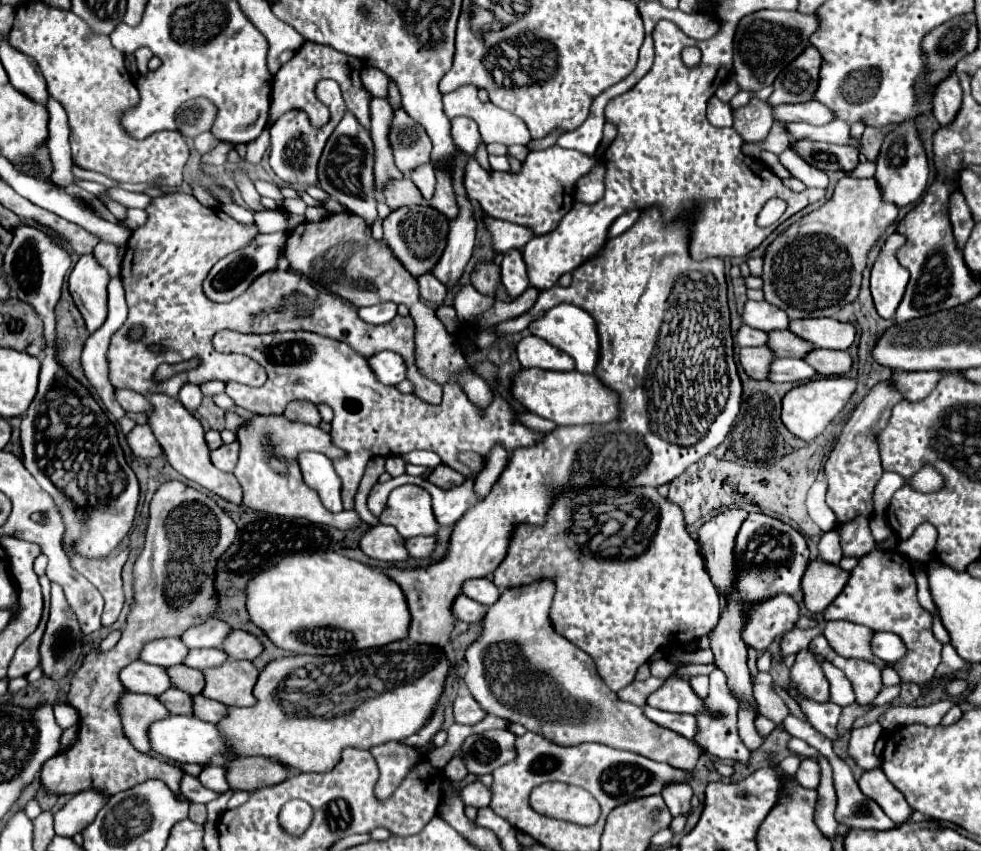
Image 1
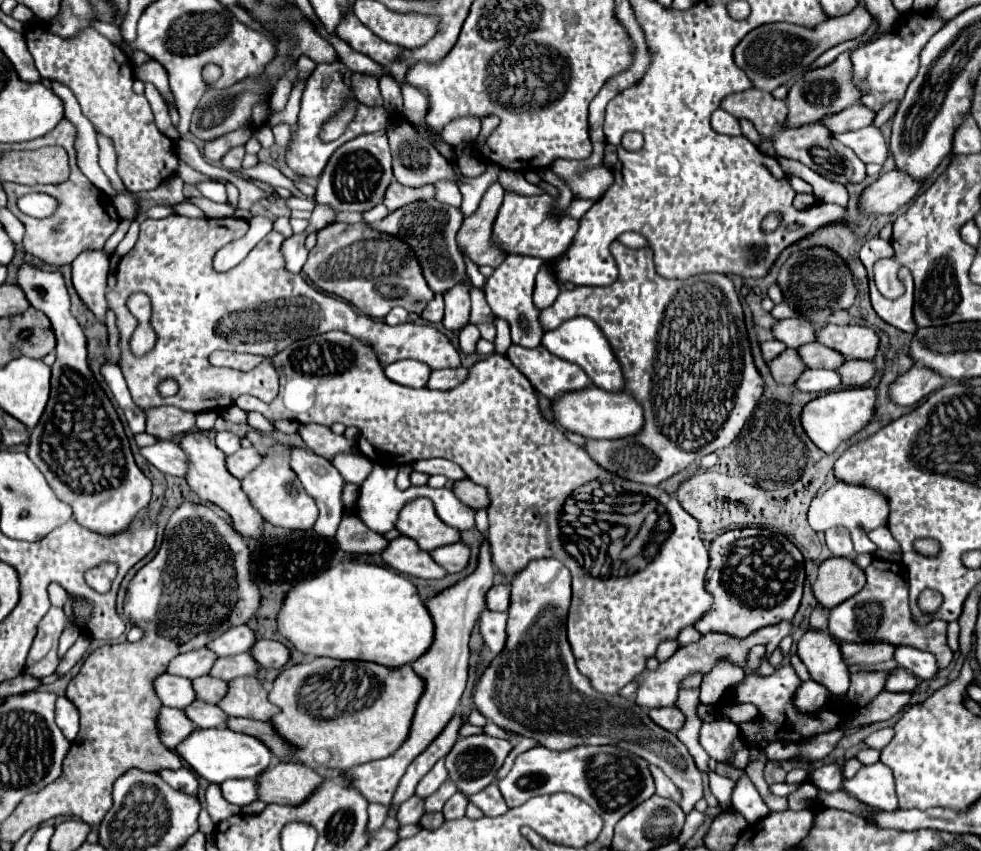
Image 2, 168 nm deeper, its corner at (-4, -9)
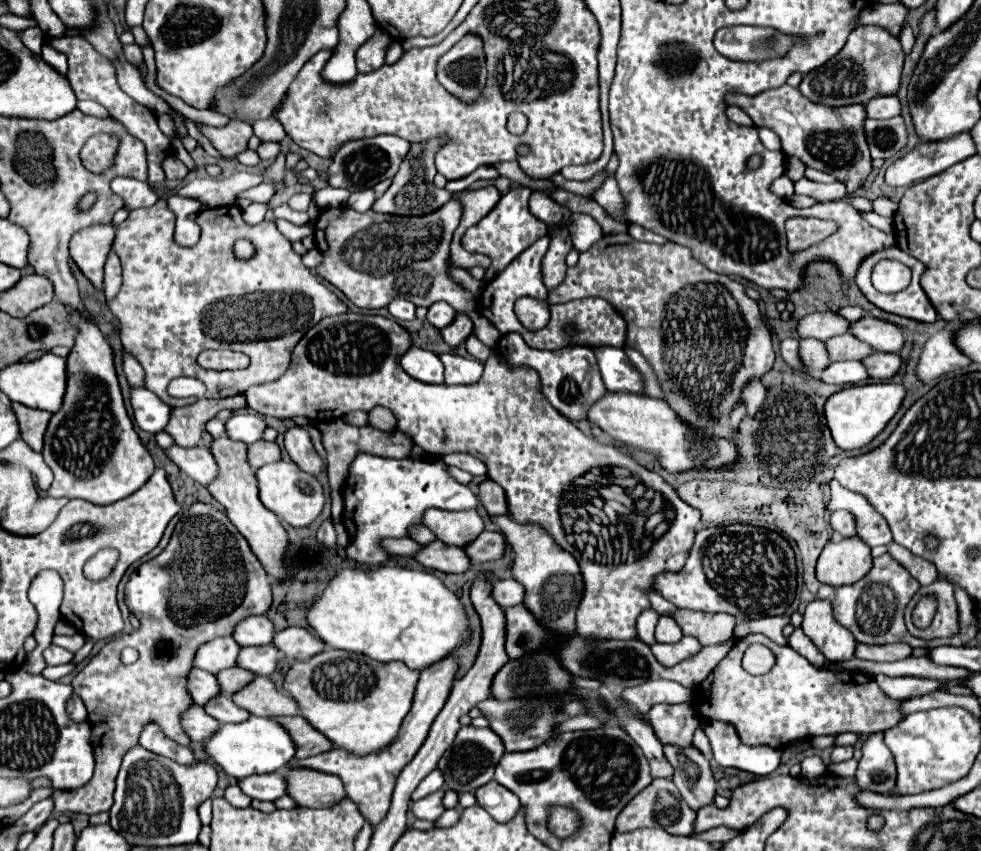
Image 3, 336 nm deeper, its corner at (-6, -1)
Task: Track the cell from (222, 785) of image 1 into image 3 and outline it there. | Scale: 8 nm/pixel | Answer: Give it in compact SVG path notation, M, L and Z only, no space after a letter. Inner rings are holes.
M272 772L272 774L264 774L264 776L248 776L248 778L240 780L238 784L250 798L256 798L256 800L274 802L288 794L286 778L282 776L282 772Z

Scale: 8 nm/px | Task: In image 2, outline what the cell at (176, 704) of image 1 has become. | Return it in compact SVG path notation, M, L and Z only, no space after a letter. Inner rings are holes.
M194 700L190 708L184 708L184 712L194 722L196 728L218 728L218 726L224 726L228 718L218 706L206 704L202 700Z

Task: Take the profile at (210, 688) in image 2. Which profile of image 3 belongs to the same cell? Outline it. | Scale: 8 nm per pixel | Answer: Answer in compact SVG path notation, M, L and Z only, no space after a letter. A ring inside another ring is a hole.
M234 666L234 668L228 668L228 670L218 672L218 674L216 674L216 678L220 680L222 694L232 696L234 692L238 692L238 690L240 690L240 688L244 688L246 684L250 684L250 682L256 678L256 674L252 674L252 672L244 670L244 668Z

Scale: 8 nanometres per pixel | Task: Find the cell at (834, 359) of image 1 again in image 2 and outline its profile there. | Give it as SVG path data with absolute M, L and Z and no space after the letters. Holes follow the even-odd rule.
M844 360L842 368L836 368L842 378L844 388L864 386L874 376L874 364L870 360Z

